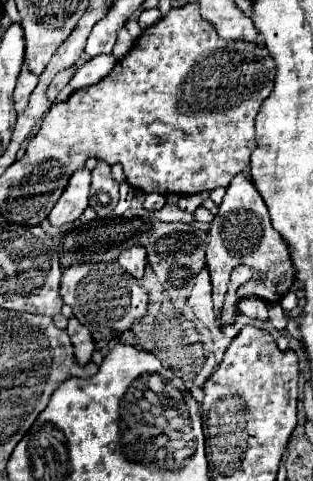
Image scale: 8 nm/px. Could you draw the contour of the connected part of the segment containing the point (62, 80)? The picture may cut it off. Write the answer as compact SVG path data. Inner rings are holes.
M71 67L71 69L65 69L65 71L61 71L61 73L57 73L55 75L55 79L51 81L51 87L47 89L47 97L49 99L53 99L55 101L55 97L57 97L57 93L73 79L73 75L75 75L75 71L77 71L77 67Z

